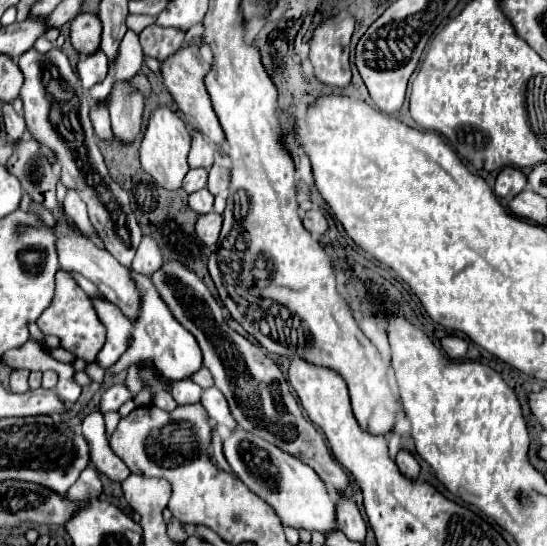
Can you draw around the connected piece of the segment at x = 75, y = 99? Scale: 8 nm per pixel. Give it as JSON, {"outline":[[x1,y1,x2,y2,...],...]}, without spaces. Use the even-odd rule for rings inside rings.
{"outline":[[53,47,49,53,39,53,35,49,29,49,17,59,17,63,25,75,21,99,29,133,41,145,47,145,57,155,57,163,61,167,61,181,65,183,65,187,75,189,81,195,81,199,87,203,89,219,97,229,97,233,101,235,105,249,119,263,131,267,131,261,135,257,135,251,143,235,133,217,129,195,107,173,89,119,91,99,81,87,77,71,71,67,69,57,57,47]]}

